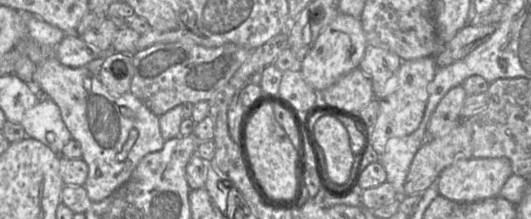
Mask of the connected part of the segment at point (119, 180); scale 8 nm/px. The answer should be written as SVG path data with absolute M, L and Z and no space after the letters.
M51 50L37 66L31 86L43 90L59 107L72 138L81 144L81 158L88 165L83 185L87 195L92 202L101 201L129 179L145 155L163 148L159 117L130 91L113 95L88 68L64 66Z

